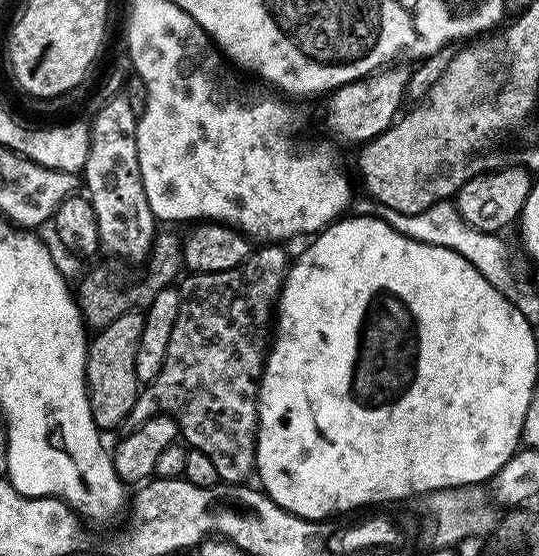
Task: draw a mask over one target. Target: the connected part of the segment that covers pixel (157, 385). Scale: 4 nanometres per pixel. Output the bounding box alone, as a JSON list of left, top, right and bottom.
[125,244,289,484]

